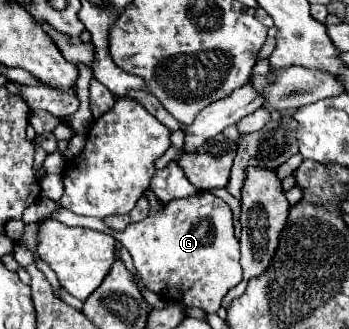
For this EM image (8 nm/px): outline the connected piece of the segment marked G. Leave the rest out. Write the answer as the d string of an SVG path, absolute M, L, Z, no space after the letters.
M146 191L144 195L150 203L148 217L138 223L130 223L122 232L108 228L101 219L76 215L62 207L54 211L49 219L58 220L68 226L82 226L112 235L130 251L136 267L136 277L144 283L148 291L160 295L166 301L178 301L186 307L198 307L204 313L216 313L224 295L242 281L240 245L234 233L232 209L222 199L206 191L198 191L196 195L184 199L172 199L170 203L158 203L158 197L152 191Z

